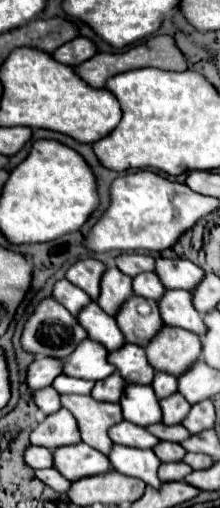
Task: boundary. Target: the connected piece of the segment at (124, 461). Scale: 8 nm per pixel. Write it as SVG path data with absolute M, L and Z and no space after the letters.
M114 444L108 458L116 472L120 472L124 476L140 478L142 482L146 482L152 488L160 488L162 482L156 476L160 460L152 450L140 450L140 448Z

